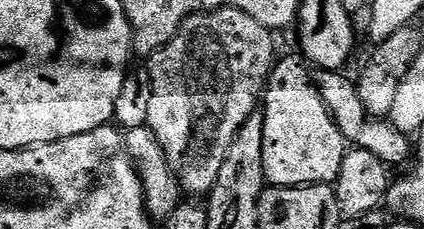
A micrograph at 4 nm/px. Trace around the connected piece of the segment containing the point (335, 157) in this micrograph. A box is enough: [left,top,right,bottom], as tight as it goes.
[262,55,346,188]

